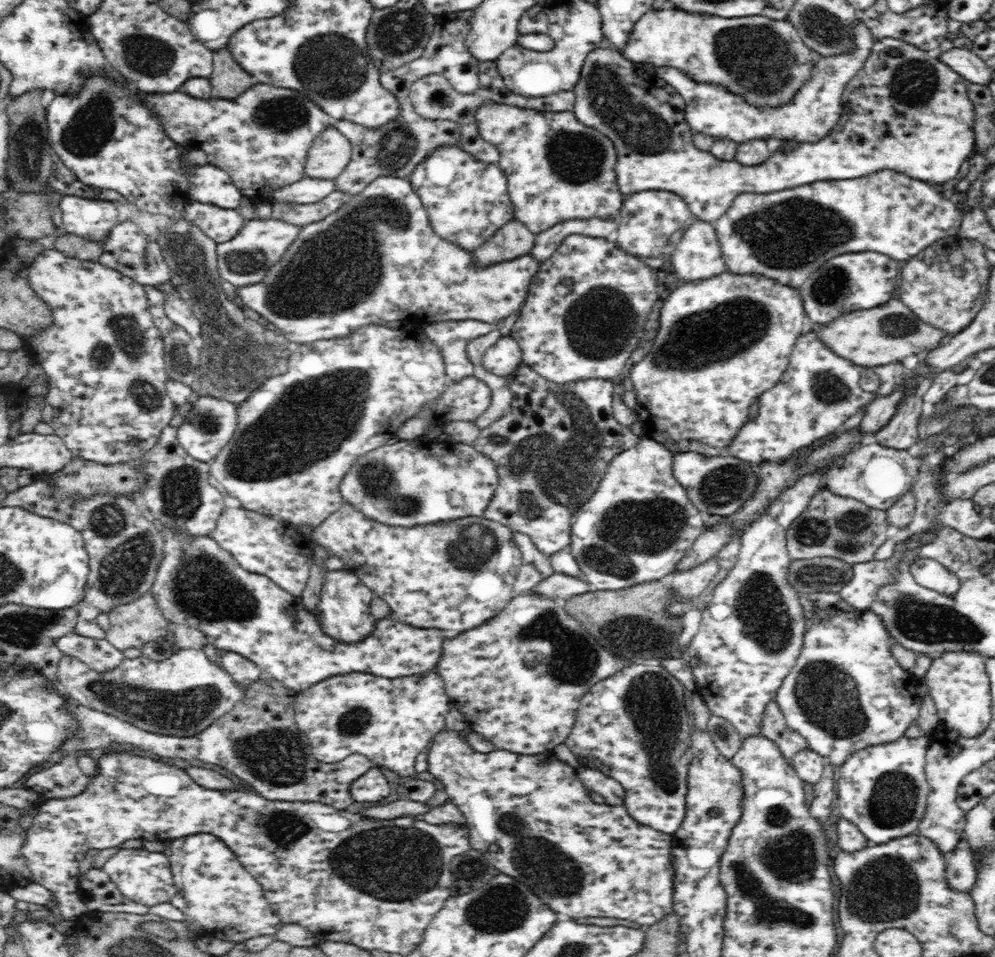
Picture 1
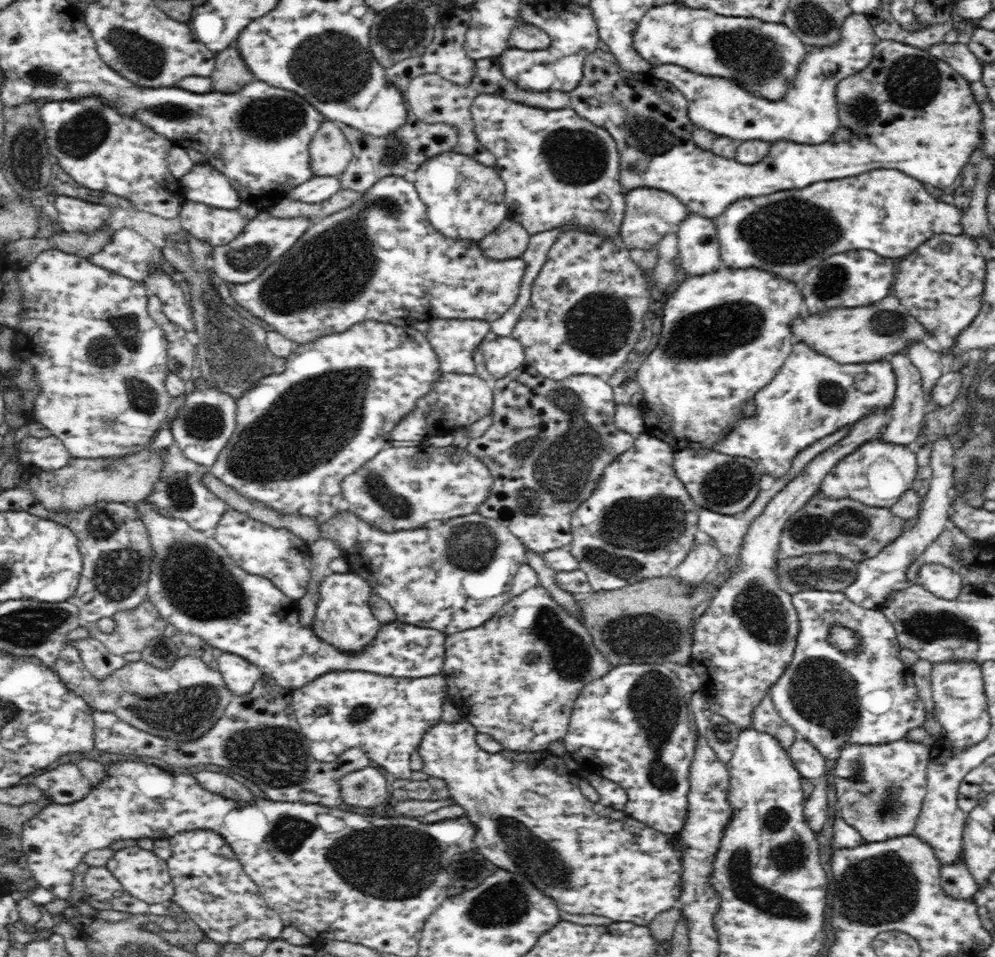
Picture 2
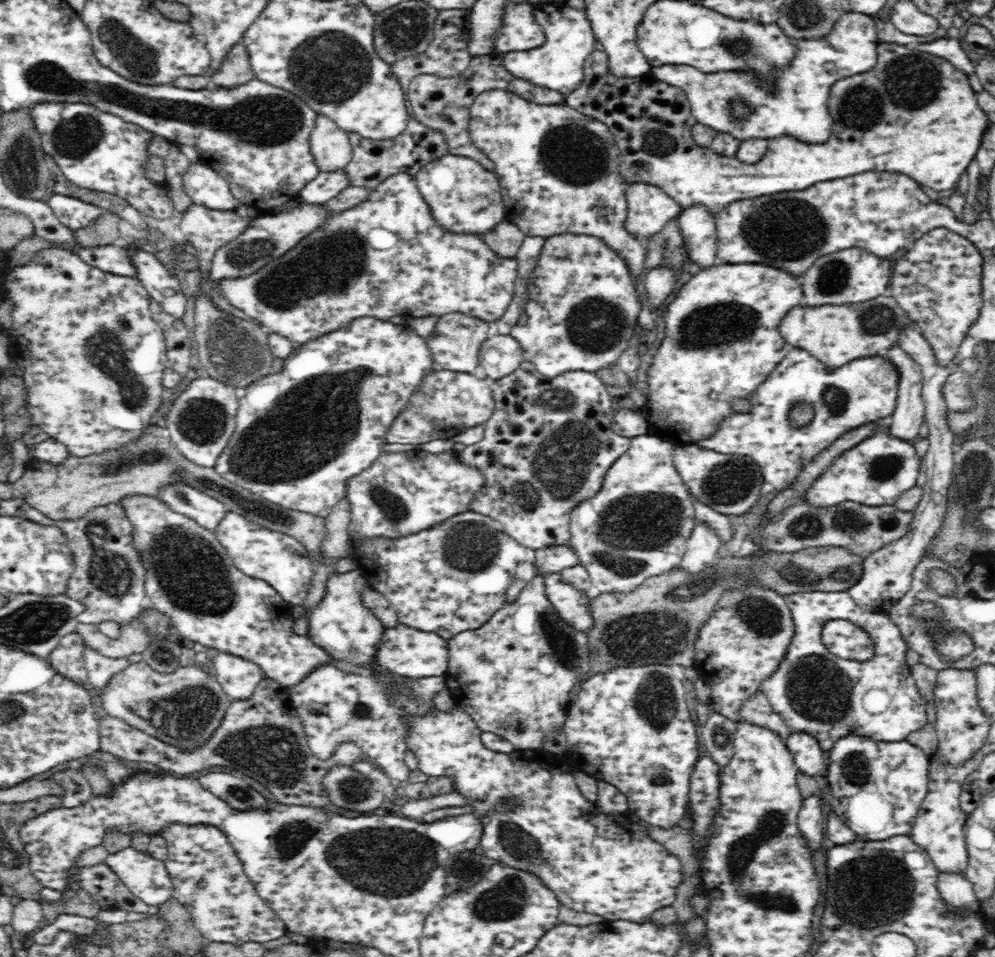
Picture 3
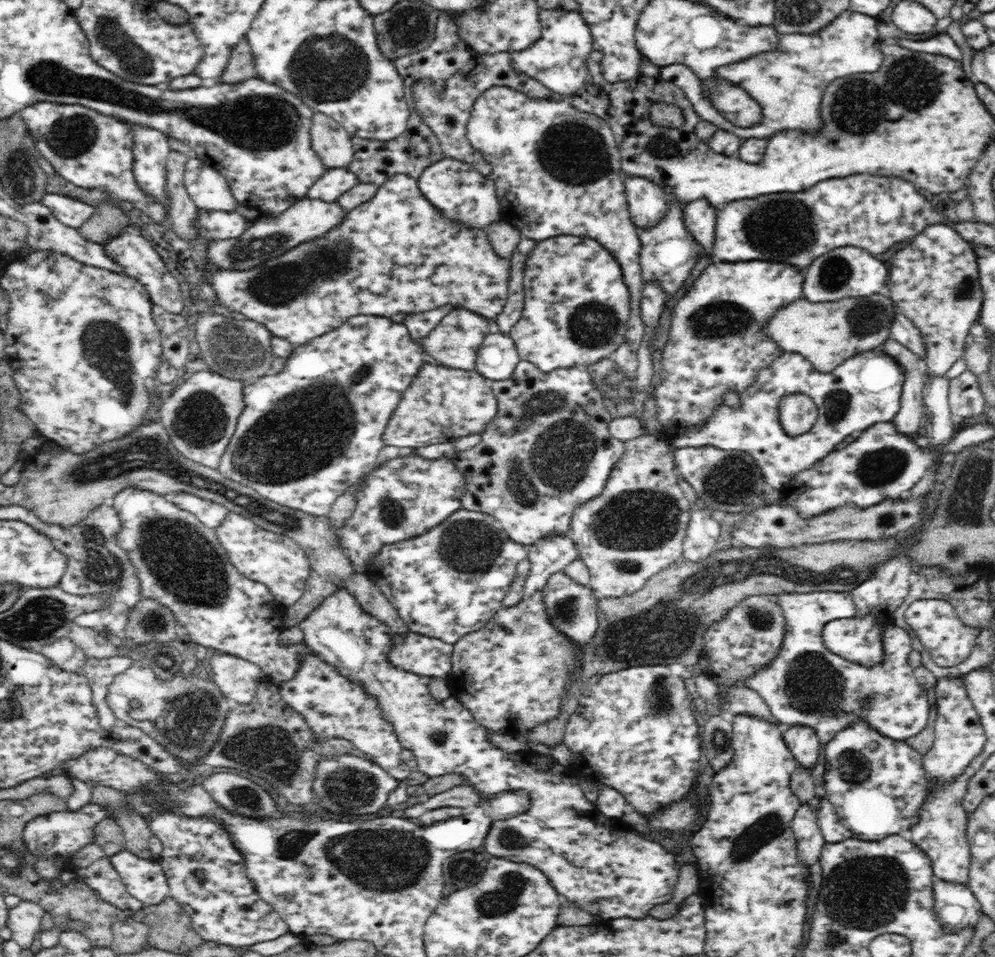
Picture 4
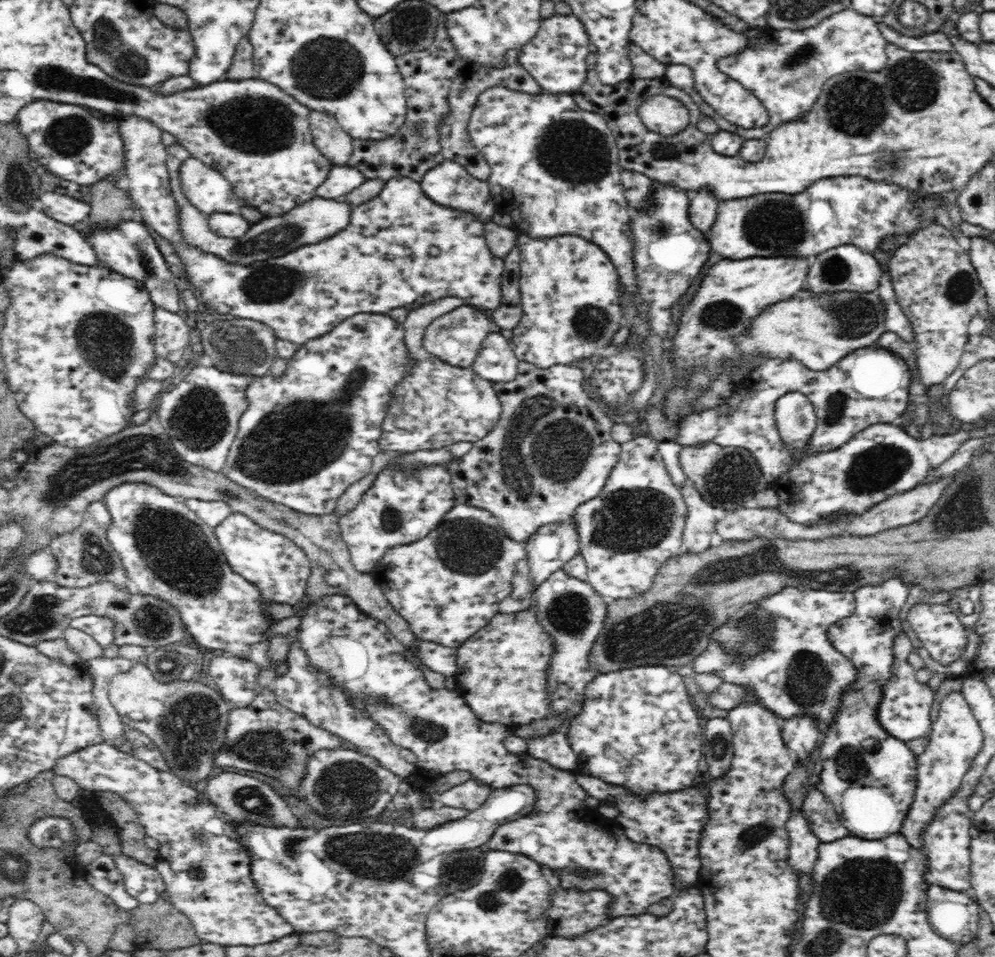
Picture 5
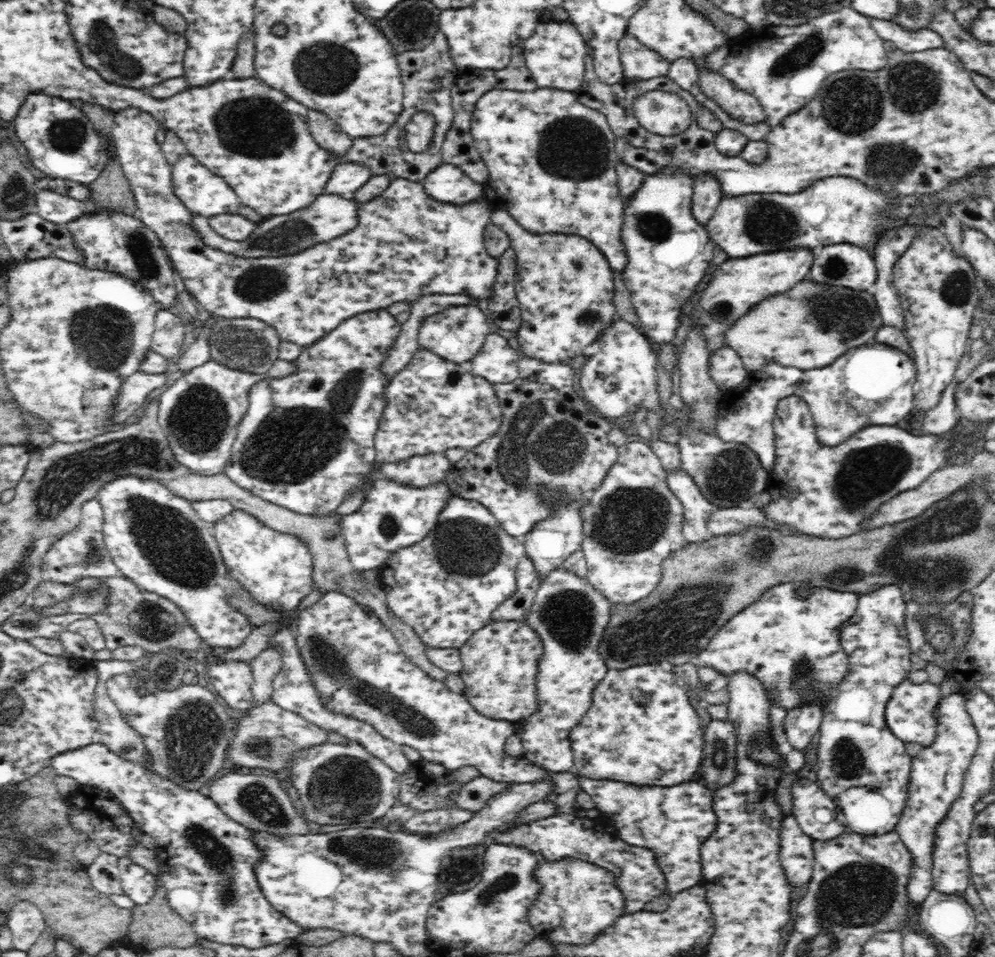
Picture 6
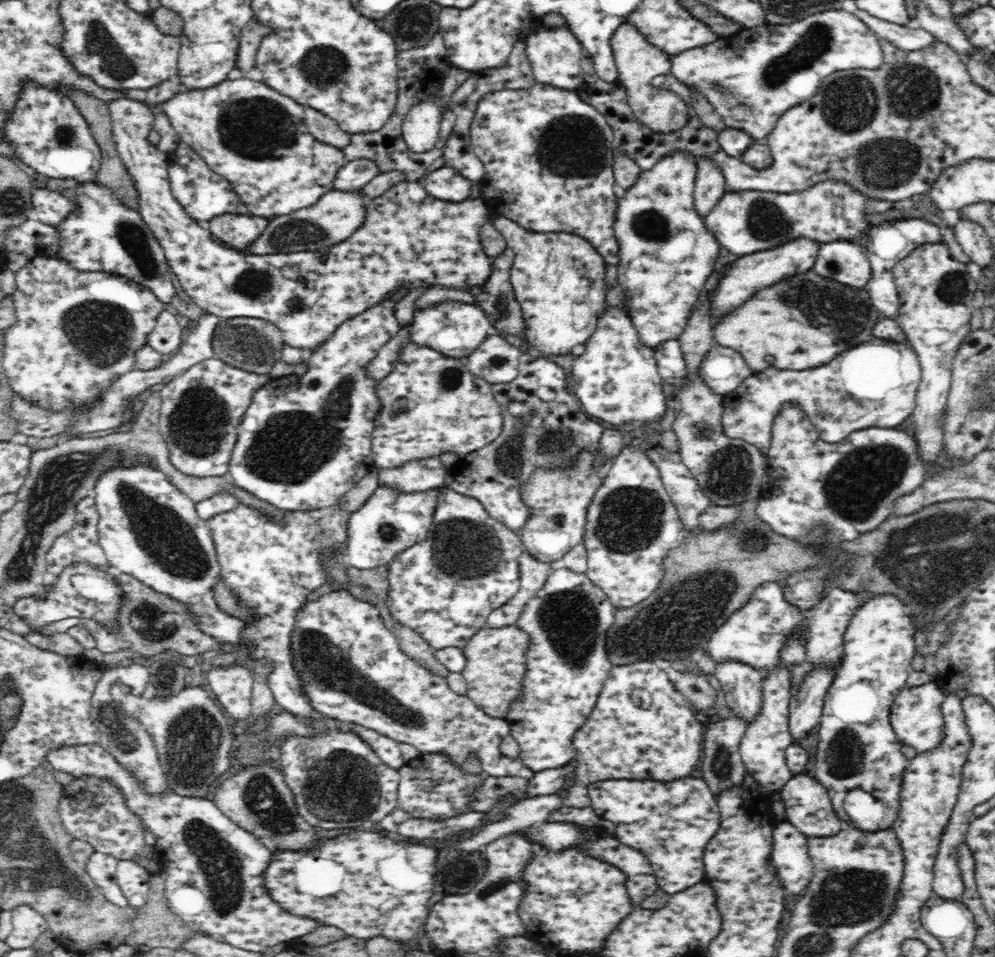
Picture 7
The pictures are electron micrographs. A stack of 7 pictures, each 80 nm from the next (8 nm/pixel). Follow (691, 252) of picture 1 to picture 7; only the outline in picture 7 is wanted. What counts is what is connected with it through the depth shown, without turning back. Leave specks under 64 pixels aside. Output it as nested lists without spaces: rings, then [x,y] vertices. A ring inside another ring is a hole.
[[[700,156],[697,159],[697,175],[693,190],[694,206],[698,214],[706,216],[726,190],[722,169],[711,158]]]

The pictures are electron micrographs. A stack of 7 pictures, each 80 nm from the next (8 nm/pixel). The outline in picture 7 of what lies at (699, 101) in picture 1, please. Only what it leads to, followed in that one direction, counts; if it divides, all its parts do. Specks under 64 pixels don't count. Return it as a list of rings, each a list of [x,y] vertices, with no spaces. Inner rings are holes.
[[[845,7],[842,9],[818,12],[818,14],[811,14],[810,16],[806,16],[806,18],[802,18],[802,20],[792,22],[792,24],[775,25],[765,22],[762,26],[758,25],[749,29],[740,28],[735,34],[719,36],[712,44],[706,44],[706,46],[700,46],[698,48],[690,48],[690,50],[684,50],[684,52],[673,56],[671,58],[671,73],[677,76],[677,79],[684,82],[684,84],[693,86],[696,90],[699,90],[713,106],[717,114],[724,119],[726,127],[743,130],[746,134],[750,134],[750,137],[755,141],[766,141],[770,132],[772,132],[772,129],[776,126],[776,122],[778,122],[780,116],[783,115],[783,112],[786,112],[788,108],[792,108],[792,106],[796,106],[796,104],[802,104],[805,100],[812,98],[826,76],[840,70],[874,70],[874,68],[878,68],[880,64],[882,64],[882,49],[880,49],[880,45],[878,44],[878,37],[872,34],[872,31],[864,24],[864,21],[849,11],[848,7]]]

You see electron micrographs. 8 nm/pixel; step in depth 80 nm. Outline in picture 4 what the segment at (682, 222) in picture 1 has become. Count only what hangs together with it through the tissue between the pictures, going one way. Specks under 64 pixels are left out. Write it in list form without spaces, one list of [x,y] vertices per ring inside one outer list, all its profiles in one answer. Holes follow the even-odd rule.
[[[626,175],[624,186],[631,220],[637,228],[652,226],[662,220],[668,210],[667,192],[643,176]]]

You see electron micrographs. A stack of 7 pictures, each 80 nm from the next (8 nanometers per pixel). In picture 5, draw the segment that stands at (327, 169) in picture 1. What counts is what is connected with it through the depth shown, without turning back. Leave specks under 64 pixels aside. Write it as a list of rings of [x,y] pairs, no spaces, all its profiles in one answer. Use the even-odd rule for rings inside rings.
[[[311,110],[310,132],[314,145],[334,165],[346,165],[353,150],[353,139],[339,122],[326,113]]]

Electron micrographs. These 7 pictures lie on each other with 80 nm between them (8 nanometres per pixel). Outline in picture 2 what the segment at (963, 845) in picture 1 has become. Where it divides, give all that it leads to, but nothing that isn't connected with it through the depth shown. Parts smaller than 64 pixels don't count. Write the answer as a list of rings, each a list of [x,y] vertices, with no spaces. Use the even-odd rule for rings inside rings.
[[[964,855],[962,864],[952,864],[941,868],[940,885],[949,898],[955,900],[973,900],[979,889],[974,877],[970,876]]]

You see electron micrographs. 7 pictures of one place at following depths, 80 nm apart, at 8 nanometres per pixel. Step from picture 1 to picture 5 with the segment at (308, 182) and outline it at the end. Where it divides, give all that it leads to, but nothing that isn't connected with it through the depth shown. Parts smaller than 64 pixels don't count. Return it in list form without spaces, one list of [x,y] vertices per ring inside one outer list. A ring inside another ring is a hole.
[[[333,165],[326,180],[316,189],[315,196],[339,199],[357,189],[367,178],[358,168],[350,165]]]

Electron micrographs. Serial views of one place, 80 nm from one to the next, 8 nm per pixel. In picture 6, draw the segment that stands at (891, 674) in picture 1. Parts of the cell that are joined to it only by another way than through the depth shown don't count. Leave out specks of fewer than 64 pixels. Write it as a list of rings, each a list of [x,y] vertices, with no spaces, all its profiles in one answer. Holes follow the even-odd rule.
[[[784,583],[770,586],[766,592],[738,612],[726,625],[722,626],[710,639],[708,646],[699,652],[700,665],[709,665],[718,672],[736,672],[745,670],[761,680],[768,693],[775,694],[775,702],[787,710],[800,706],[808,700],[819,698],[819,702],[828,700],[828,690],[834,688],[844,674],[848,672],[846,651],[840,642],[840,629],[855,614],[859,593],[851,590],[810,587],[809,595],[802,599],[796,595],[798,584]],[[909,678],[898,685],[892,693],[885,708],[887,727],[901,740],[902,743],[912,742],[922,745],[922,748],[930,746],[937,735],[937,718],[934,710],[944,698],[938,685],[930,682],[916,684]]]

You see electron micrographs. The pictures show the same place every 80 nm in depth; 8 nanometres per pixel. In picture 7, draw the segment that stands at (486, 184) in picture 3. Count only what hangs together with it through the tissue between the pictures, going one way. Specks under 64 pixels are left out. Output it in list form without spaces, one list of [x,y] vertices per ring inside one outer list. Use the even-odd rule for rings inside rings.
[[[444,165],[434,169],[420,183],[430,196],[448,202],[462,202],[468,199],[471,181],[462,176],[455,168]]]

